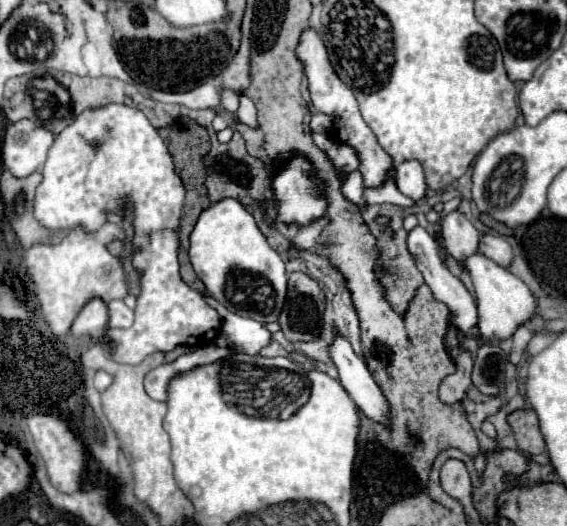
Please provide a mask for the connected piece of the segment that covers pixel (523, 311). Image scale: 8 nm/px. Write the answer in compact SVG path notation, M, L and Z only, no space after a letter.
M484 254L468 256L464 260L464 268L468 270L474 290L476 290L476 300L478 300L478 310L480 310L480 332L484 334L484 338L492 338L492 340L510 338L520 324L530 320L530 316L534 314L532 292L510 270L498 266L490 258L484 258Z

